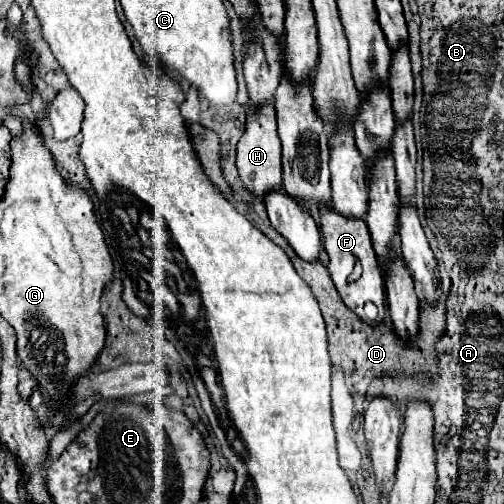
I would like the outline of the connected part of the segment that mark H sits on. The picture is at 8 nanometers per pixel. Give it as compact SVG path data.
M271 103L247 111L245 133L237 145L237 169L249 193L253 193L259 199L263 199L265 193L283 187L281 185L281 141L277 135L275 107Z

